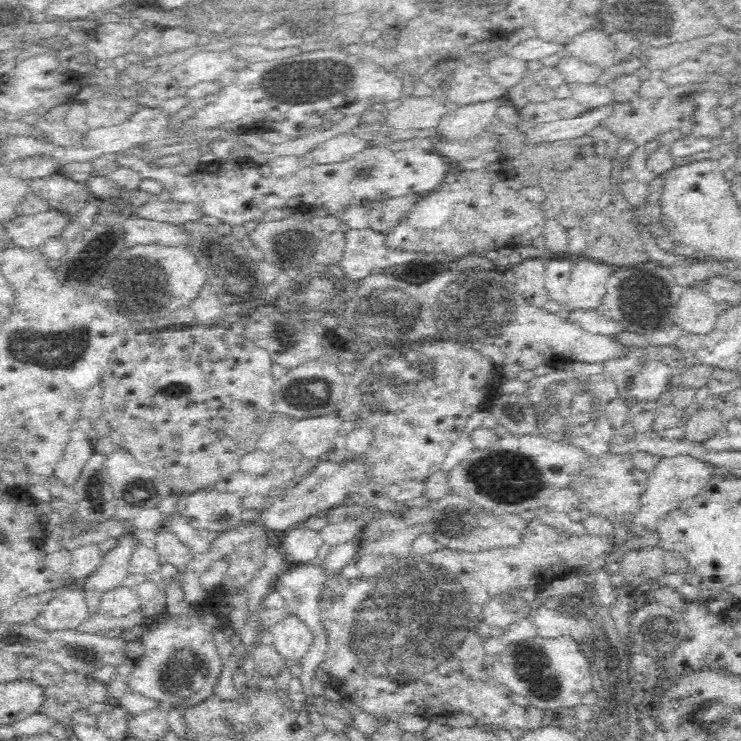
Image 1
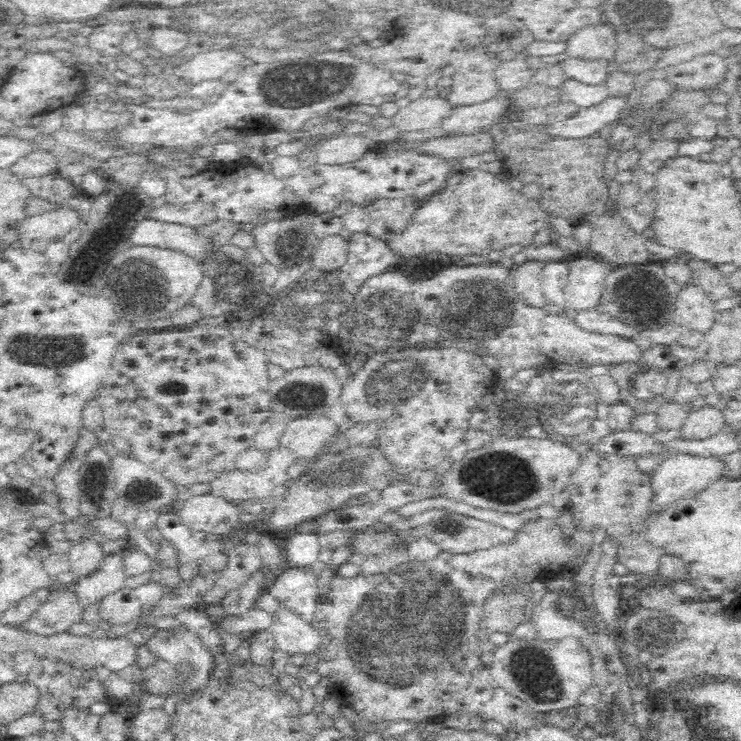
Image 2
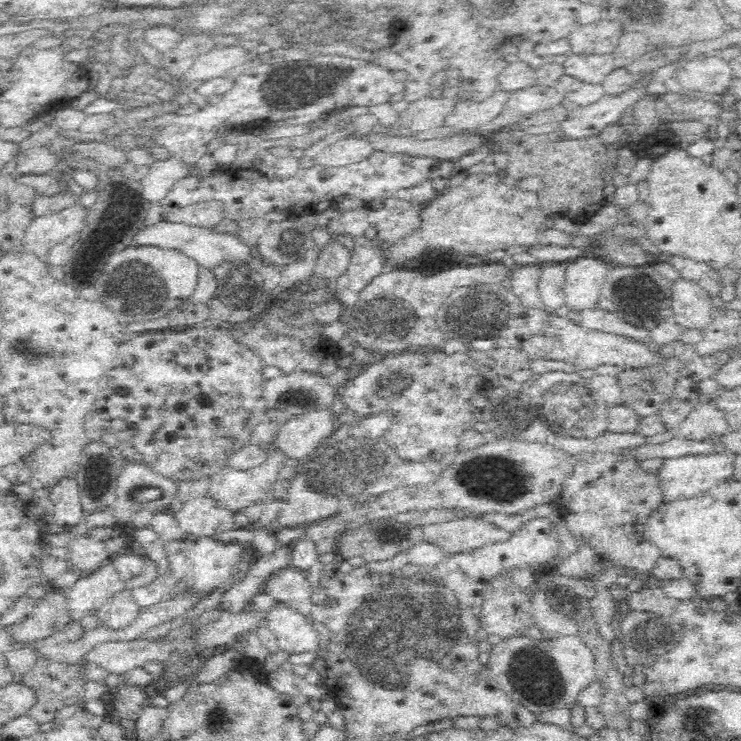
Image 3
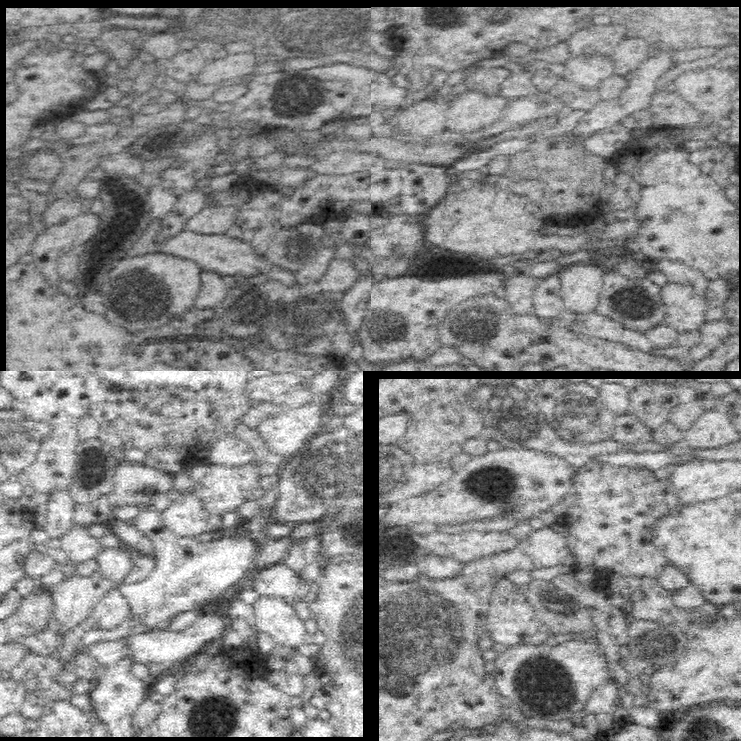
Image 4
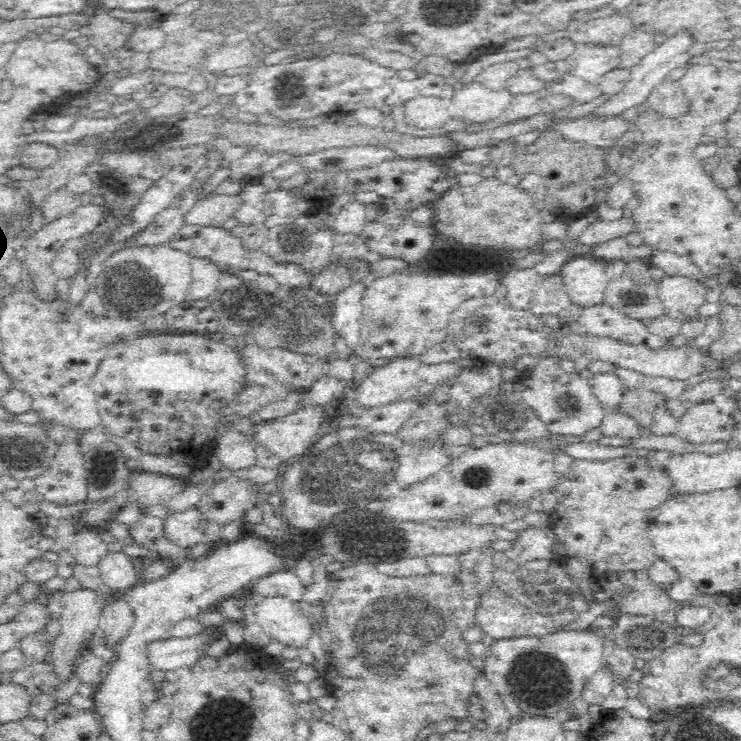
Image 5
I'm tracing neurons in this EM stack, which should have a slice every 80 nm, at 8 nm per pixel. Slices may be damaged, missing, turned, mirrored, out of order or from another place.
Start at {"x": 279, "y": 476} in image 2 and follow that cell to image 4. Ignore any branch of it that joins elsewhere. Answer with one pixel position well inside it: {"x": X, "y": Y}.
{"x": 224, "y": 489}

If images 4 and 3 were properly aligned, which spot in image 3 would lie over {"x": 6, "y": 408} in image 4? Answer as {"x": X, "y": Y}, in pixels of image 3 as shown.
{"x": 14, "y": 412}

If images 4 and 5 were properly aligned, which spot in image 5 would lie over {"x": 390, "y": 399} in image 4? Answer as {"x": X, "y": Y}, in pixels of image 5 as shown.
{"x": 382, "y": 391}

